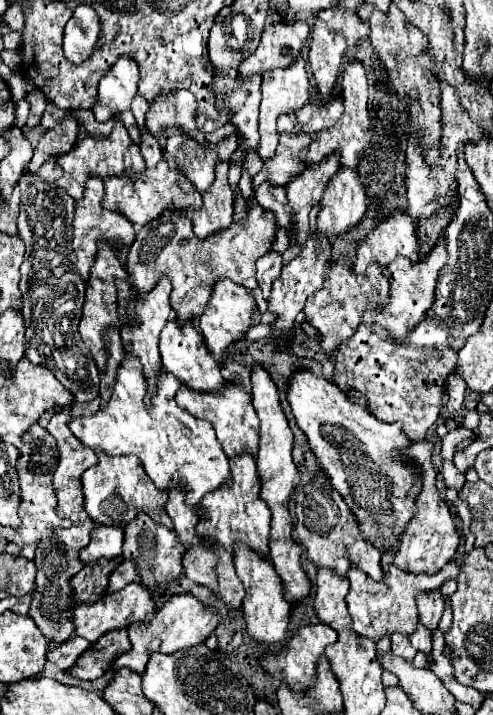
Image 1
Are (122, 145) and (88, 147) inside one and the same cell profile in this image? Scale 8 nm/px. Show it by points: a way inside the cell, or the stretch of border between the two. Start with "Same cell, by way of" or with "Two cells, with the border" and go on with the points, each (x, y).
Same cell, by way of (105, 149)

